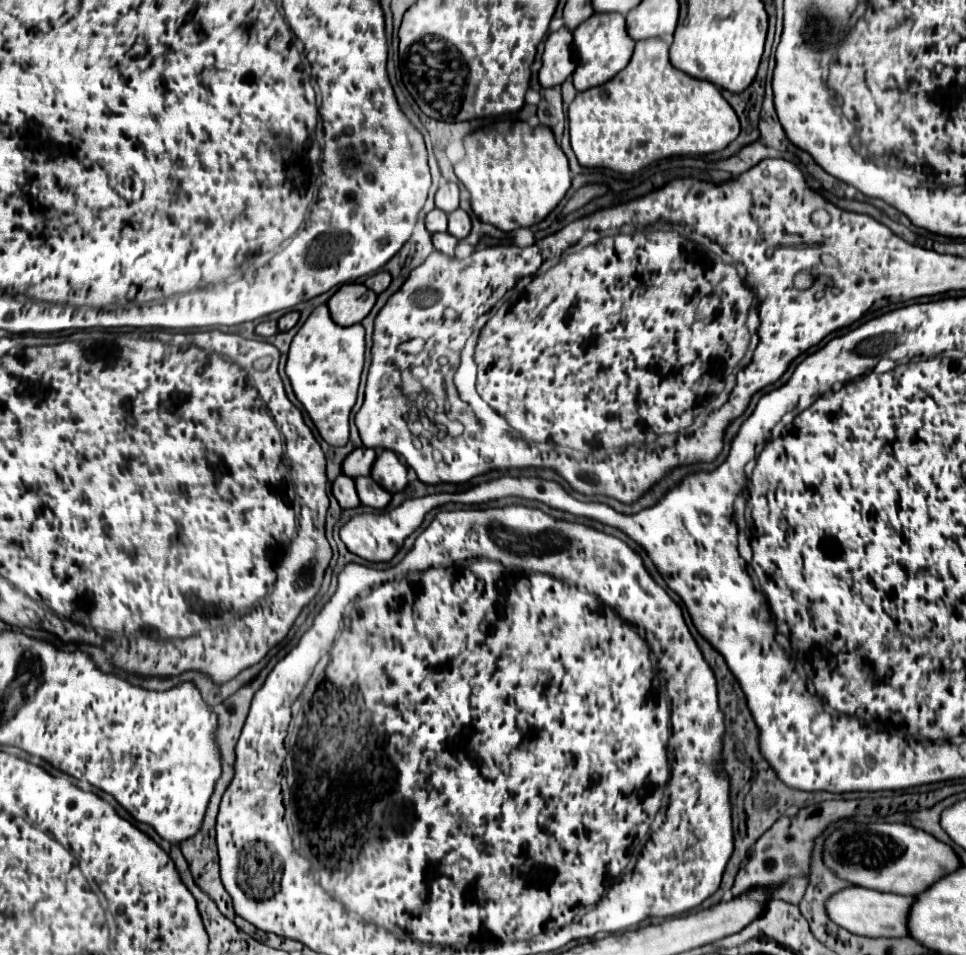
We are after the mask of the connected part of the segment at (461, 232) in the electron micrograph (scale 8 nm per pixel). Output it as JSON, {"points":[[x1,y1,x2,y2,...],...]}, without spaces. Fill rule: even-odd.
{"points":[[462,208,448,214,448,232,458,240,470,234,470,216]]}

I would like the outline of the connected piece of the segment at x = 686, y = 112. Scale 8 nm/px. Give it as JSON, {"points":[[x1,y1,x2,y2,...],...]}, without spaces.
{"points":[[640,40,630,64,612,80,592,90,578,92,568,108,570,144,584,168,610,168,618,174,634,174,648,164,668,156,712,154,724,150,740,134,740,122,732,106,720,90,706,80,696,80,676,70,668,60,668,44,664,40]]}

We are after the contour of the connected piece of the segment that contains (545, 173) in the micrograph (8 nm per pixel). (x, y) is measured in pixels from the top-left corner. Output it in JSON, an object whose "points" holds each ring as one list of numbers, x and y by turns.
{"points":[[520,120,498,122,494,128,480,128,464,138,466,156,454,164,454,174,470,192,470,204,474,214,502,232,512,232,516,228,528,228,542,222,566,196,572,186,572,172,568,168,568,158,554,140,548,126,530,128]]}

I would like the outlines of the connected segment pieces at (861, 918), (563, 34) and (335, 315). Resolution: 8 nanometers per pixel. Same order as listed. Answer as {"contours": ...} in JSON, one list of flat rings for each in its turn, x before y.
{"contours":[[[852,886,852,888,842,888,834,892,824,902,824,910,834,924,846,928,852,934,870,936,870,938,878,938,878,936,900,938,900,936,906,936,906,914,908,914,910,904,912,904,912,896,884,894,878,890,864,888,864,886]],[[560,28,552,32,546,40,544,54,542,54,542,68,540,68,540,86,552,88,560,86,568,76,576,70,576,56,572,50,572,32]],[[344,284,328,300,330,316,340,326,362,322,376,302,376,294,364,284]]]}

